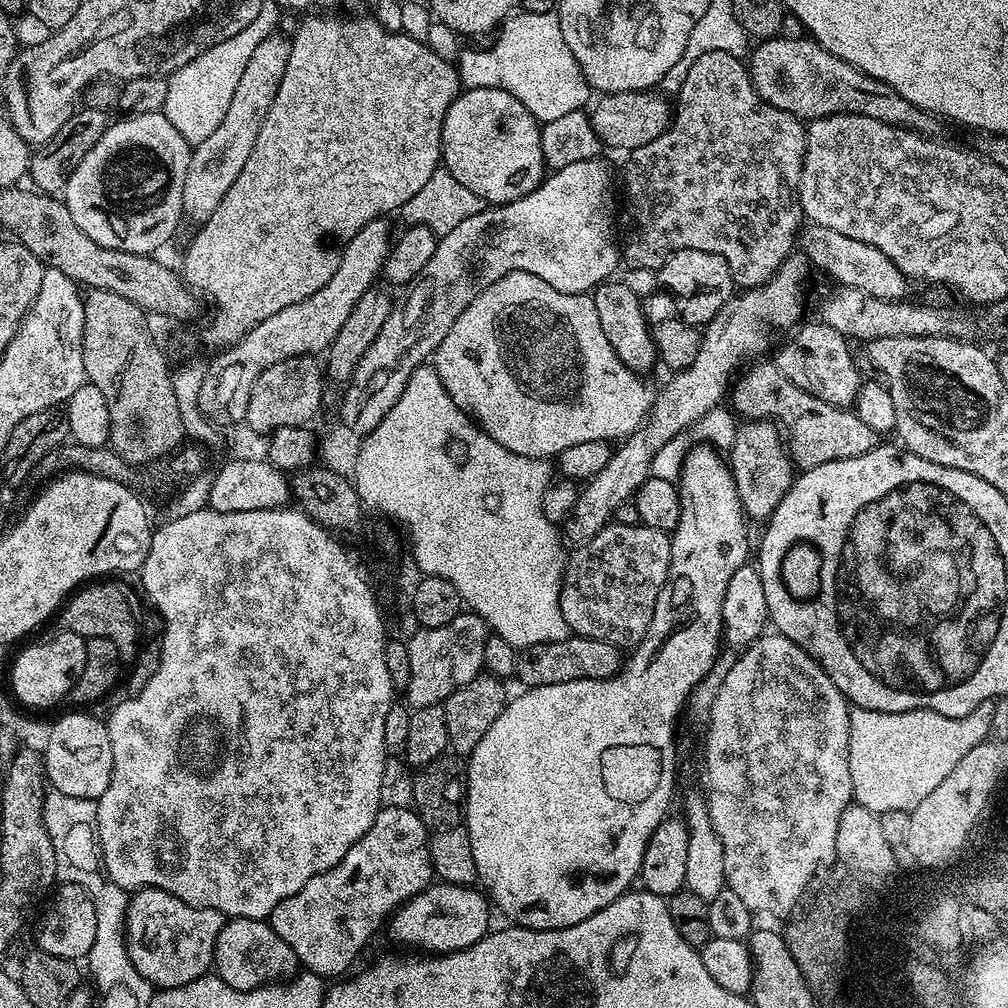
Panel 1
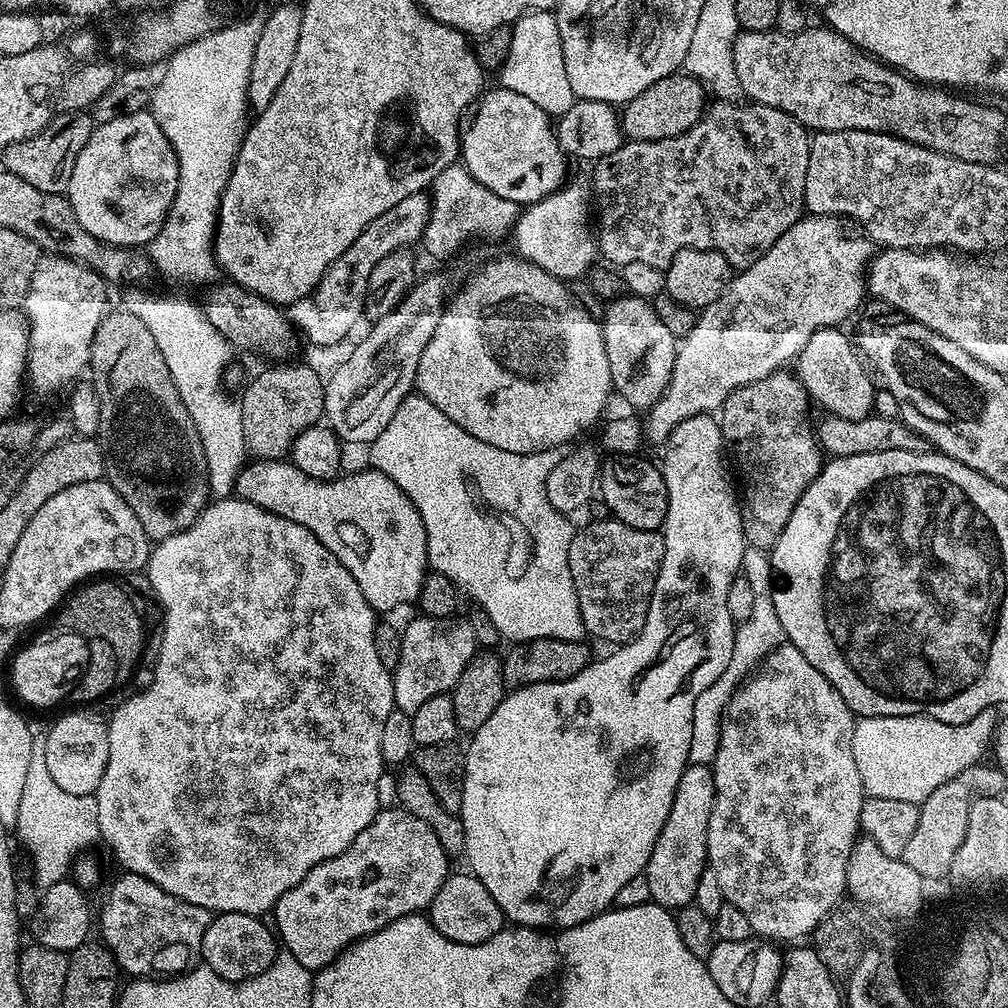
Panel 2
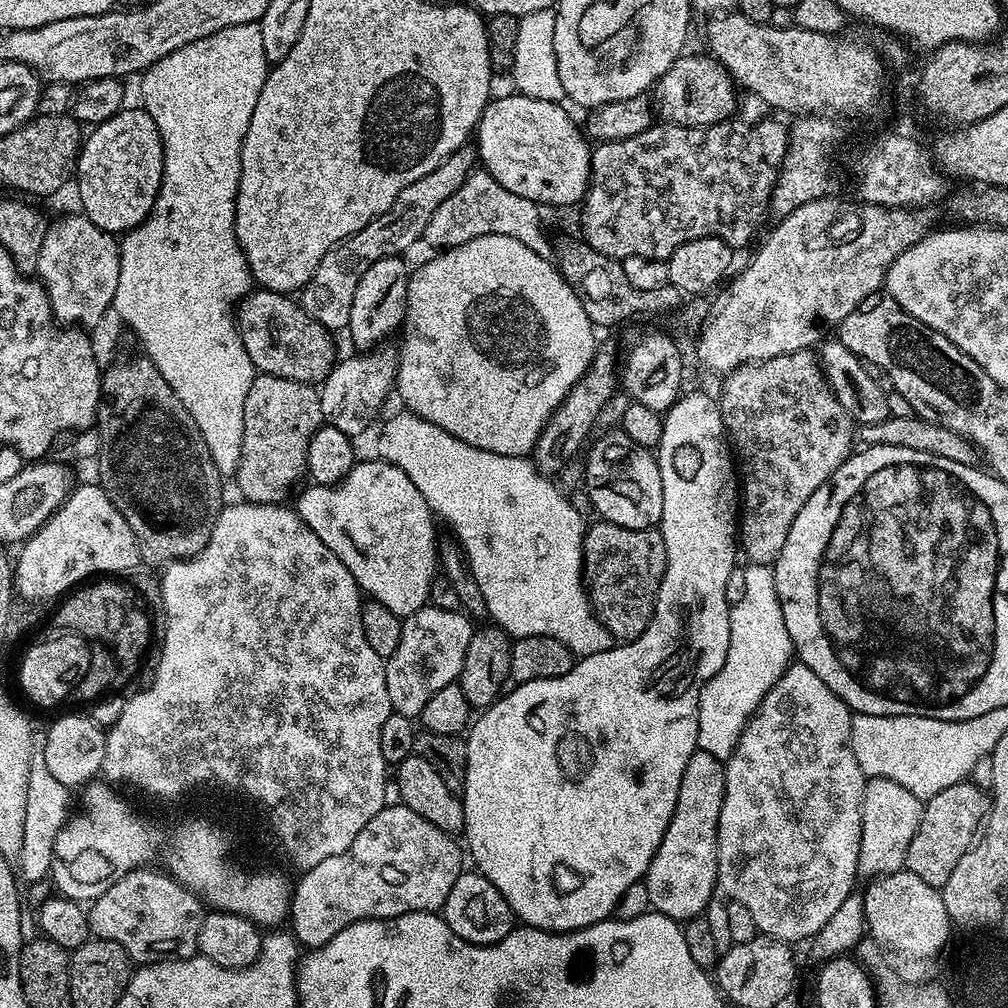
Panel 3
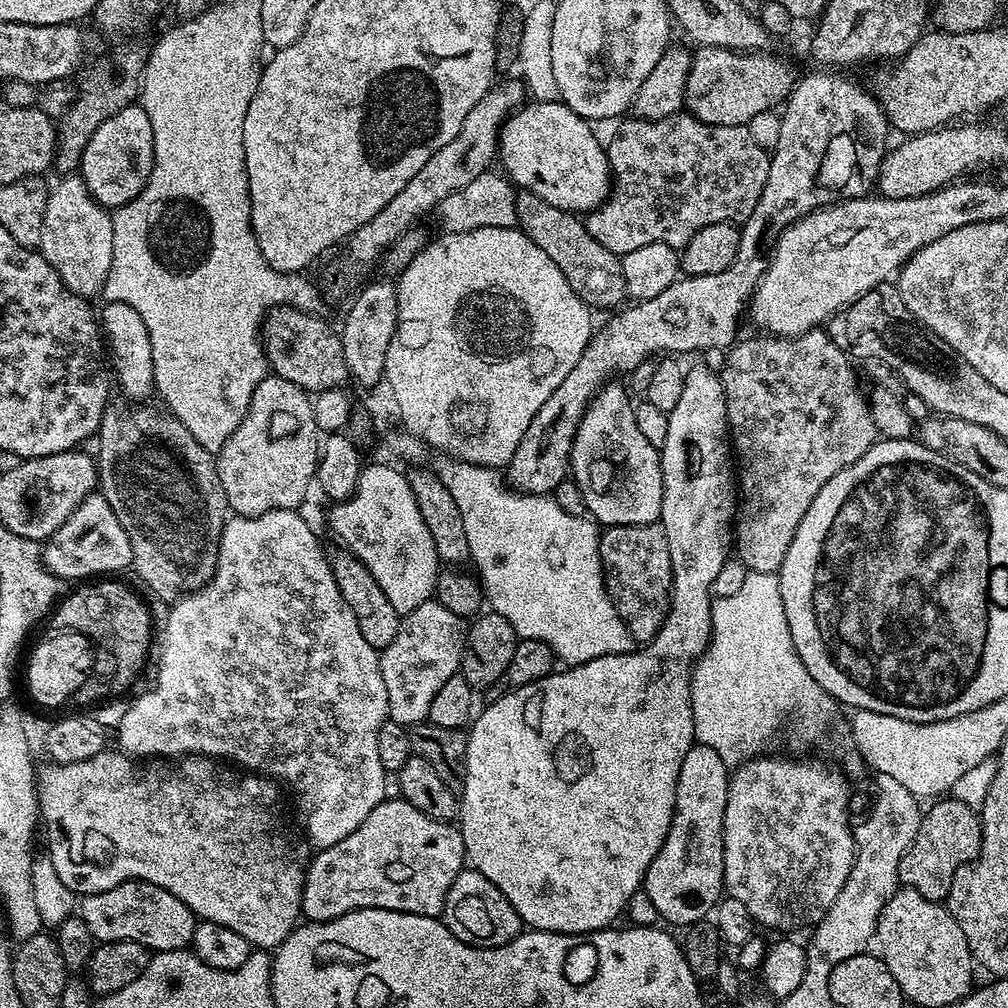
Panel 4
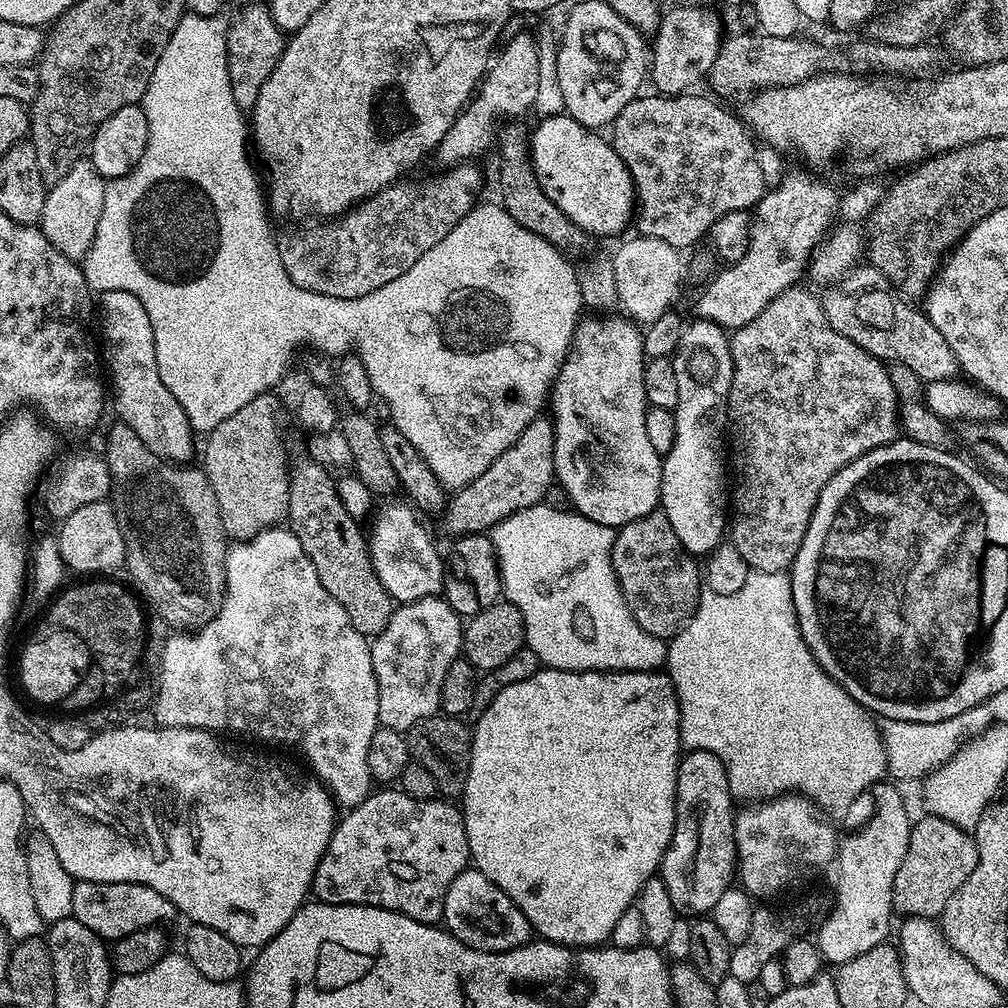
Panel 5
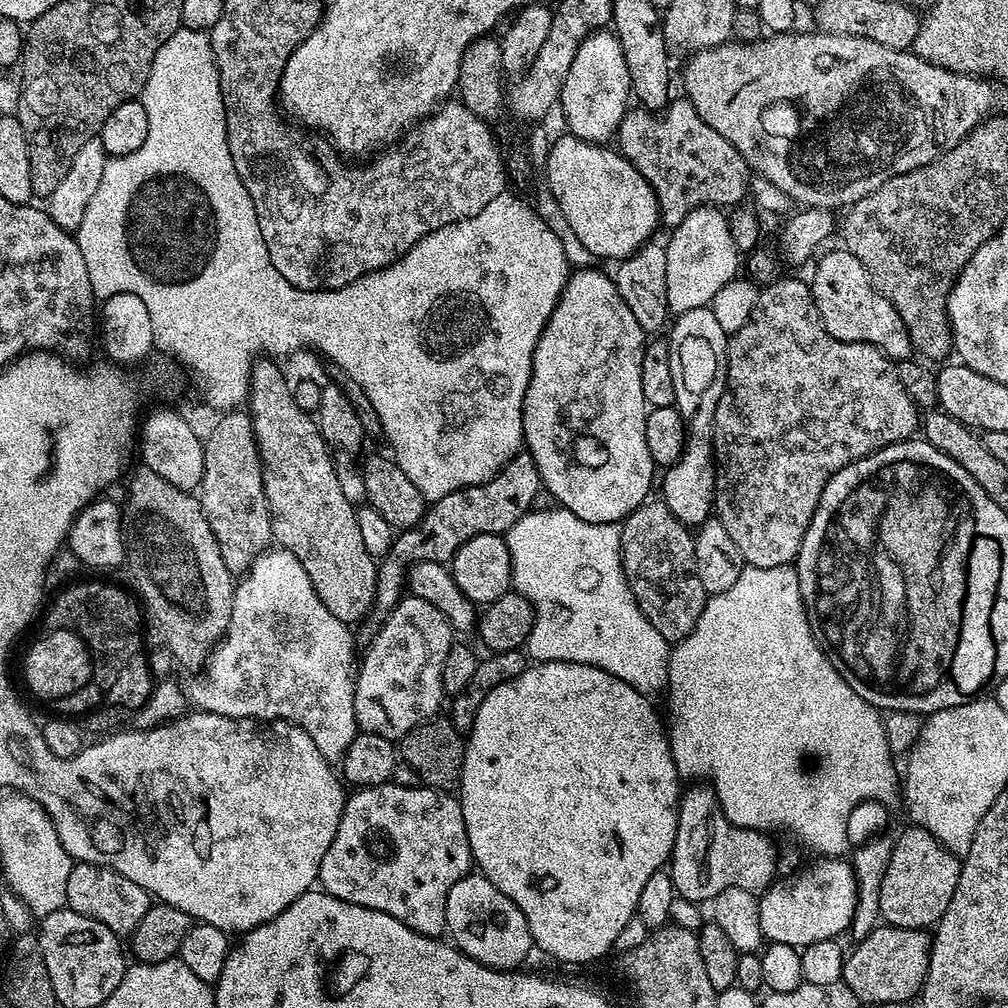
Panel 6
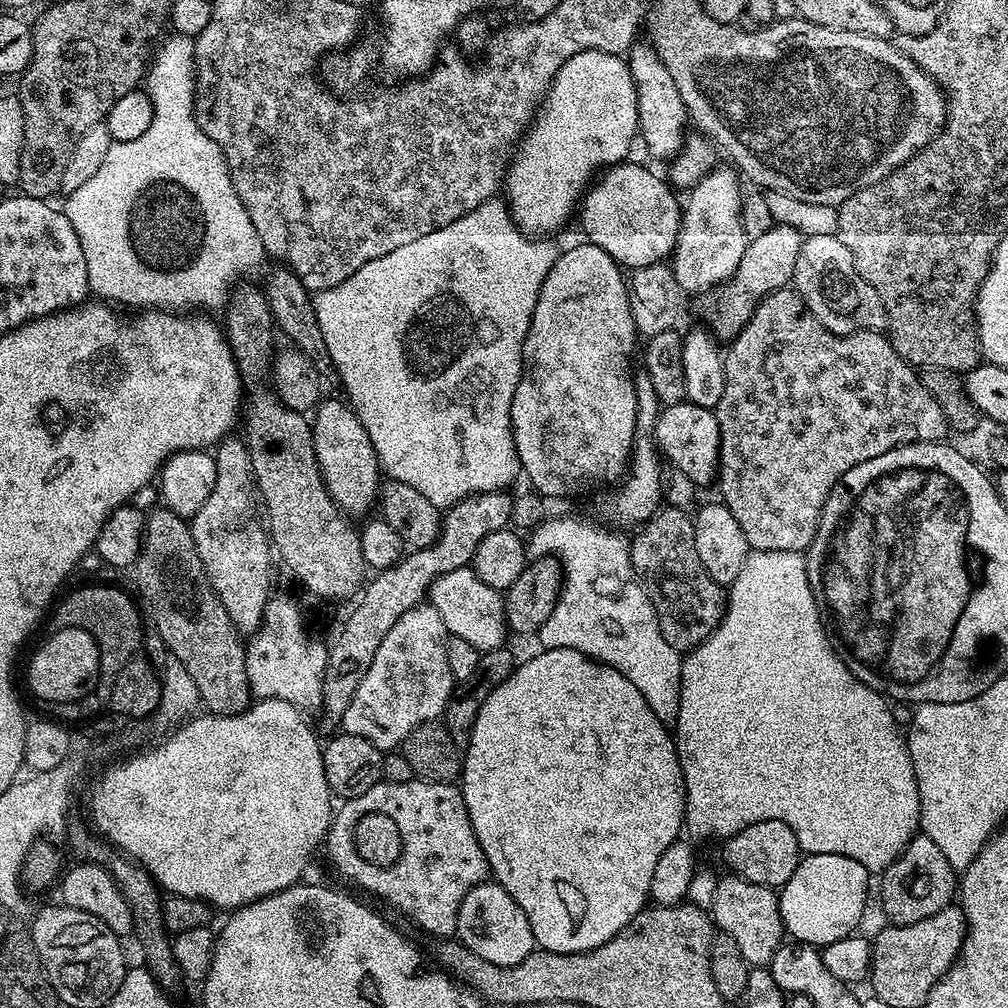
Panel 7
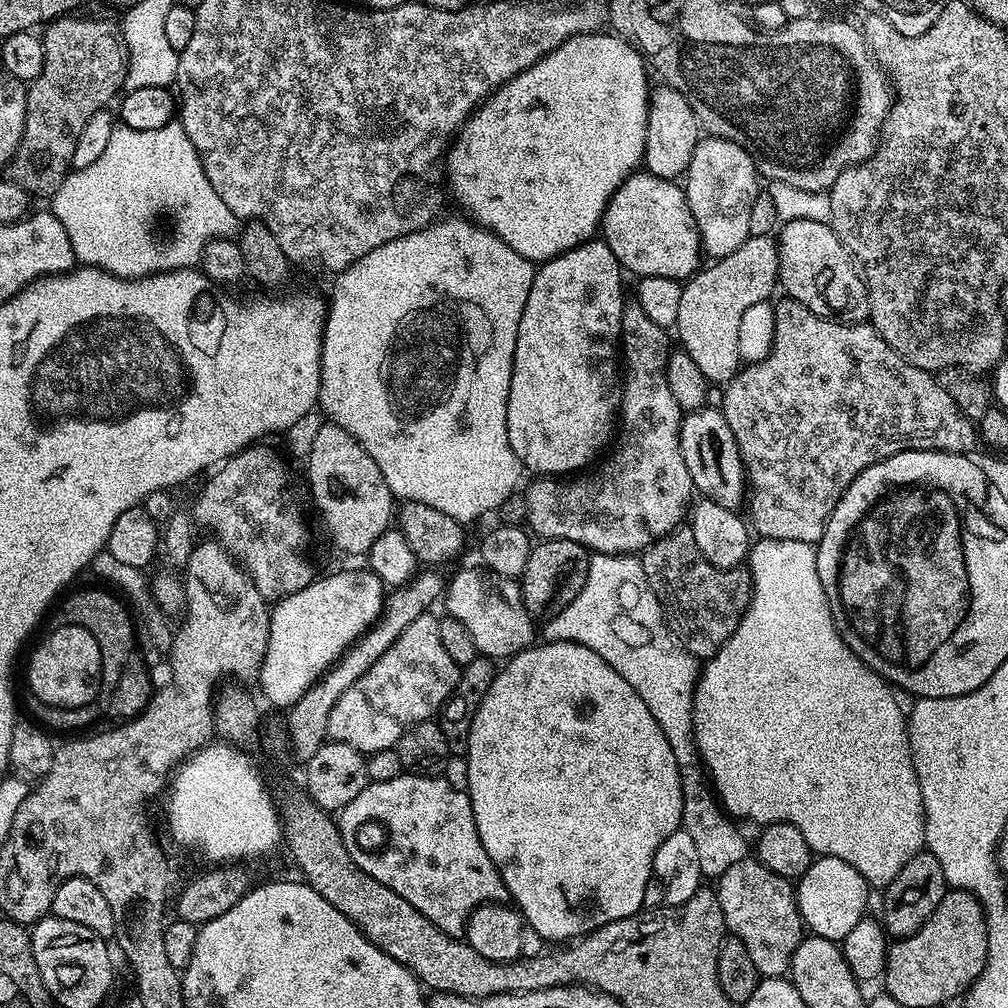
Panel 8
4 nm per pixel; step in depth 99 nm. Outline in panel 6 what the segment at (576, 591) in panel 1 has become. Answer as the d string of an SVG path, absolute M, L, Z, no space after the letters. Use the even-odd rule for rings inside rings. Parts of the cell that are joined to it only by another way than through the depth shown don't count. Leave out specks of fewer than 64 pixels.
M649 499L638 510L634 510L620 524L620 561L628 579L630 590L650 626L670 642L679 642L687 638L694 630L698 618L708 601L708 593L698 578L696 569L696 542L689 525L684 524L668 509L663 499Z

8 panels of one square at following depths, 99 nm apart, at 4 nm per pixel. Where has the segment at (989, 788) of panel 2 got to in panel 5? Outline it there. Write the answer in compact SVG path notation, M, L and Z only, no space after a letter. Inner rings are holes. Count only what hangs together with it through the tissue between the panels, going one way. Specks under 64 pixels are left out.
M927 814L921 815L921 820L917 819L912 826L912 833L910 834L910 846L906 850L906 854L902 858L902 866L898 866L898 878L894 878L894 894L892 895L892 902L897 913L902 913L905 917L927 917L939 918L943 916L946 910L946 902L950 902L950 898L958 890L958 886L962 886L962 882L966 882L966 878L970 878L970 874L974 874L974 866L978 866L978 846L975 839L965 829L954 826L954 822L946 822L937 816L930 816Z

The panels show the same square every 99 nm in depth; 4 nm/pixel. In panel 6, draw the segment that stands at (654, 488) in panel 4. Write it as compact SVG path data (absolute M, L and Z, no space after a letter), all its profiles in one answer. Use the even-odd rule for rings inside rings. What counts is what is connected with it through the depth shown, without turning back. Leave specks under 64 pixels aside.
M596 266L585 267L573 271L568 277L566 286L542 330L536 343L532 359L530 382L524 395L524 448L532 456L534 466L538 466L540 482L545 493L553 496L559 507L570 514L582 518L582 522L595 524L620 524L634 510L641 508L653 495L652 475L658 471L658 465L650 454L650 446L646 446L646 418L649 414L648 403L642 394L642 354L646 343L646 334L642 326L638 326L638 318L634 318L630 306L622 302L622 294L618 294L618 286L611 275L599 272Z

